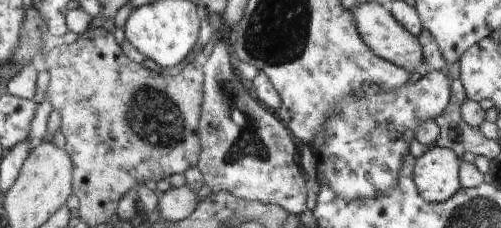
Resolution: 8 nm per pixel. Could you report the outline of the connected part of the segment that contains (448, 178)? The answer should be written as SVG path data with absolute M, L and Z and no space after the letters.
M432 146L416 159L414 180L424 200L441 203L457 194L460 162L453 149Z

